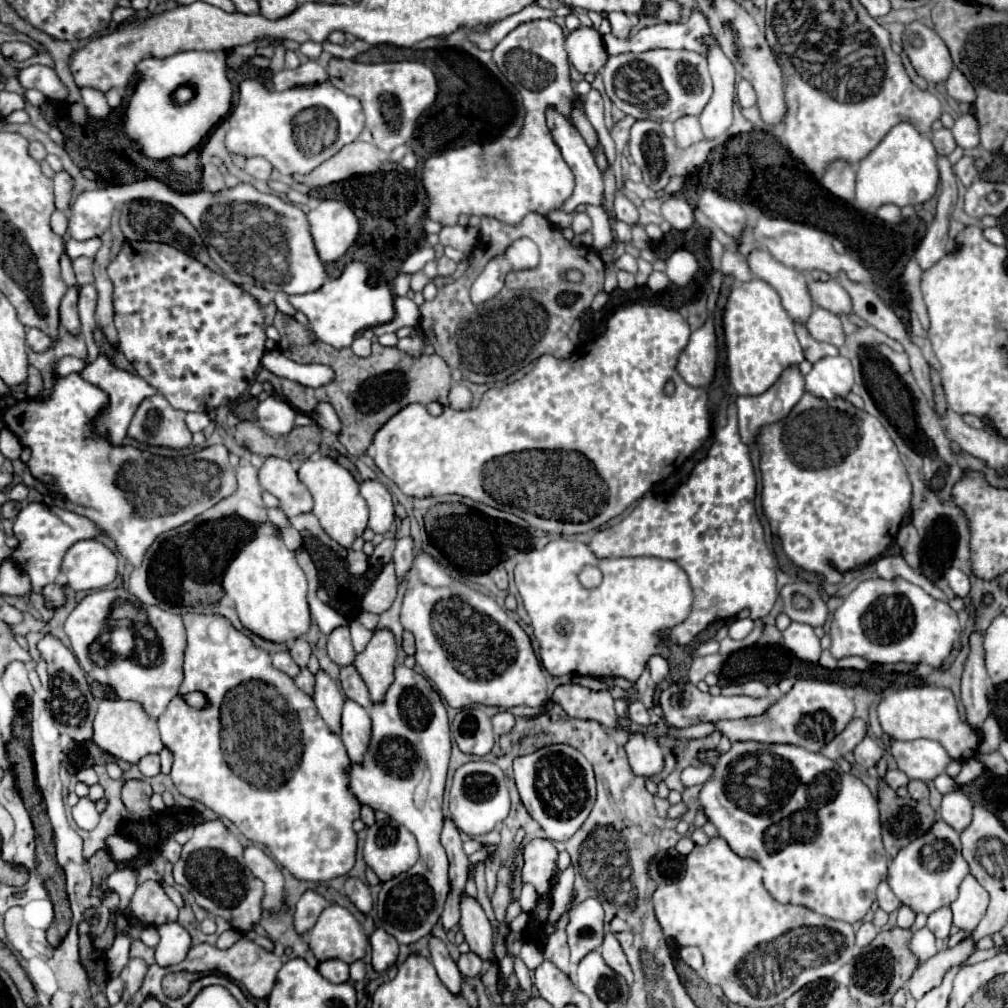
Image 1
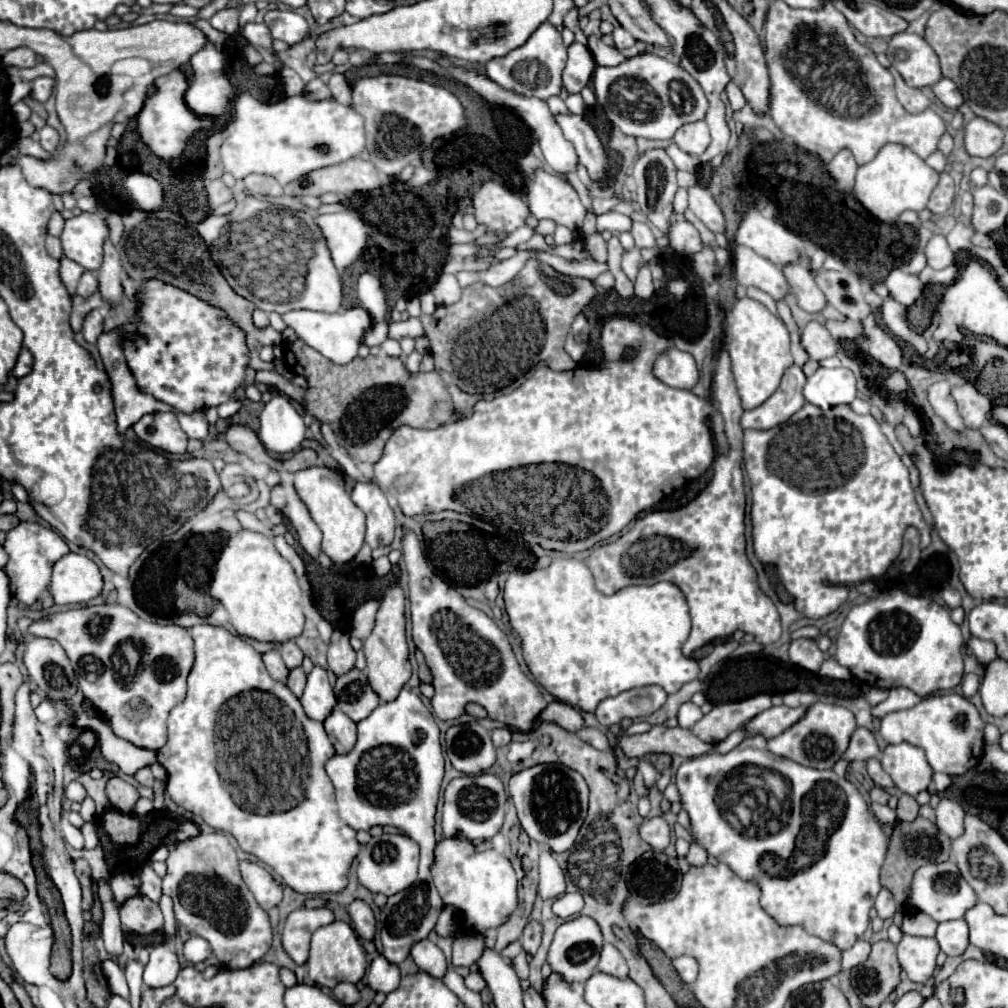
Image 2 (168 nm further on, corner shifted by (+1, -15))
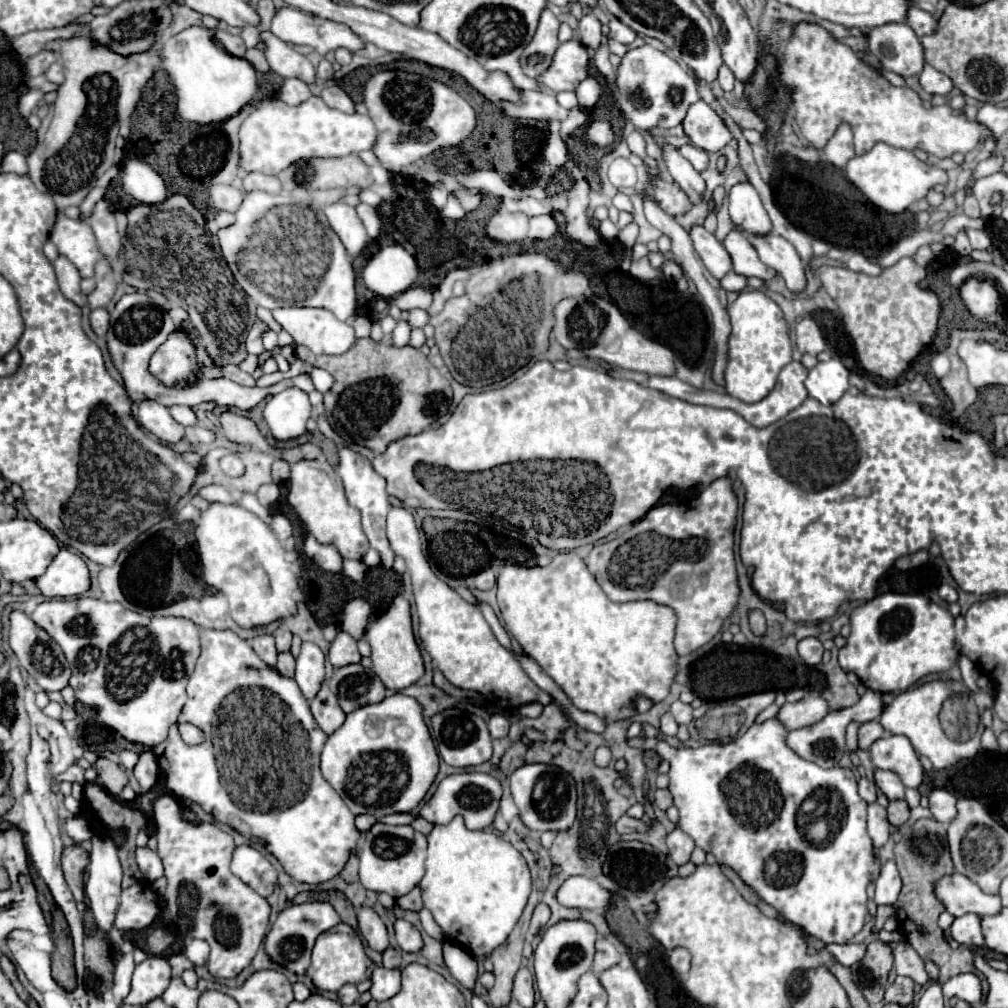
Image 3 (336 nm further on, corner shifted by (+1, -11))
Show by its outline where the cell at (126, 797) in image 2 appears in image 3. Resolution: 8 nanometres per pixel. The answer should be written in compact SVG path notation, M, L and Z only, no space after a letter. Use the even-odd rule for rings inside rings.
M98 758L94 766L96 766L96 772L98 772L96 782L102 784L112 796L116 796L128 784L124 770L116 762L112 762L108 758Z

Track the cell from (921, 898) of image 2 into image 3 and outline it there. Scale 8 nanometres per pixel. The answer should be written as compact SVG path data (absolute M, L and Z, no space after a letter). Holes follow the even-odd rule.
M954 872L938 882L938 898L944 902L946 910L954 916L964 916L974 912L978 916L994 916L1002 910L998 894L986 894L970 878Z

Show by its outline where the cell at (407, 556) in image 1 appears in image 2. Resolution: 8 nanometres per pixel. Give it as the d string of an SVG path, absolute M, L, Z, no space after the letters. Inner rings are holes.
M392 584L382 598L382 606L376 616L376 626L372 634L364 640L364 656L368 664L366 666L368 684L378 694L380 702L394 700L412 674L412 668L408 662L408 646L404 638L404 592L400 584Z

